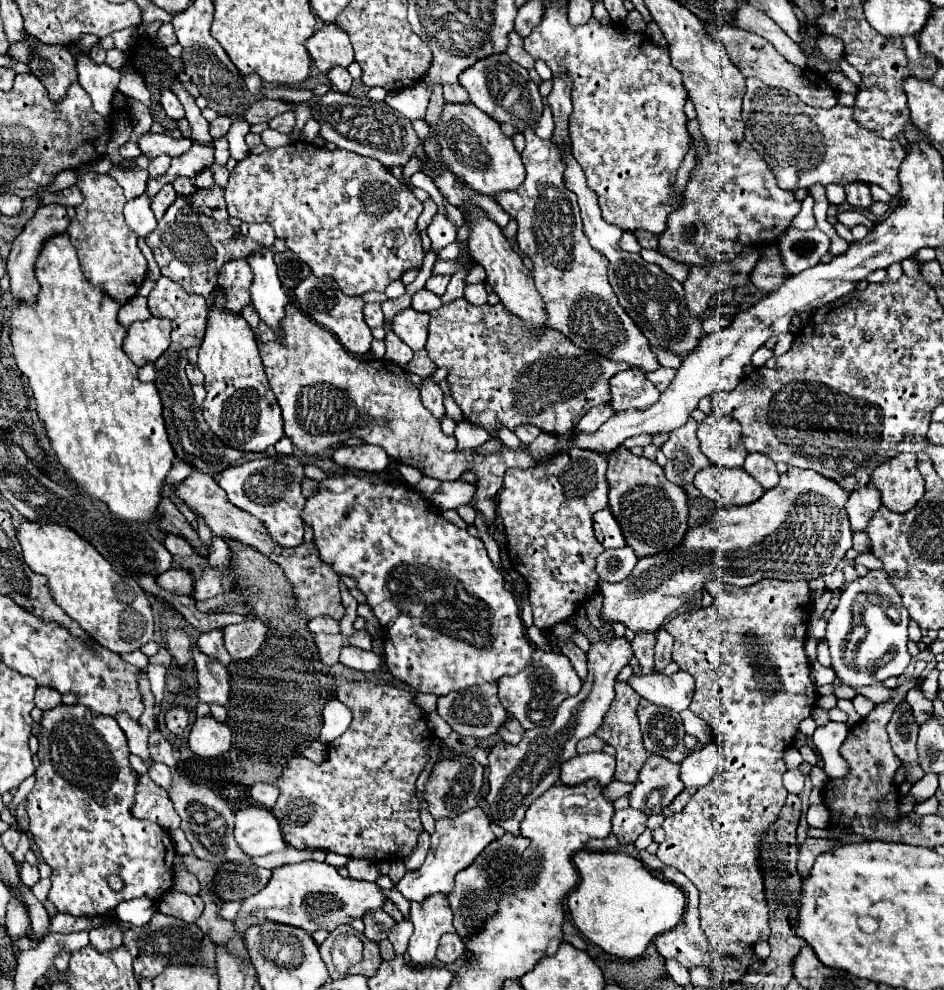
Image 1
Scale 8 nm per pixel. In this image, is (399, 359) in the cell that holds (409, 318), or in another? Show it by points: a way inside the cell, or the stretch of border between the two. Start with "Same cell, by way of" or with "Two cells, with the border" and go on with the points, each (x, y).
Two cells, with the border (392, 323), (396, 335), (415, 352)

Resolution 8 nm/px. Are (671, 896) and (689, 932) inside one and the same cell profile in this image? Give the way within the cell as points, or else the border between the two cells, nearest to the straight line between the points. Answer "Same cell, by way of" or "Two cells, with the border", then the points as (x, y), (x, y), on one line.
Two cells, with the border (653, 942), (658, 935), (667, 933), (680, 923), (686, 908), (686, 896), (682, 889), (669, 881), (664, 881), (654, 872)

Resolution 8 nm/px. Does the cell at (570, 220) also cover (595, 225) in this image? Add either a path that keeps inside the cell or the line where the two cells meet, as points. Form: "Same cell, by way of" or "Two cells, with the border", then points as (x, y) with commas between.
Two cells, with the border (565, 181), (566, 187), (577, 195), (584, 235), (596, 251), (599, 251), (602, 255), (605, 255), (605, 258), (608, 258), (609, 263)

